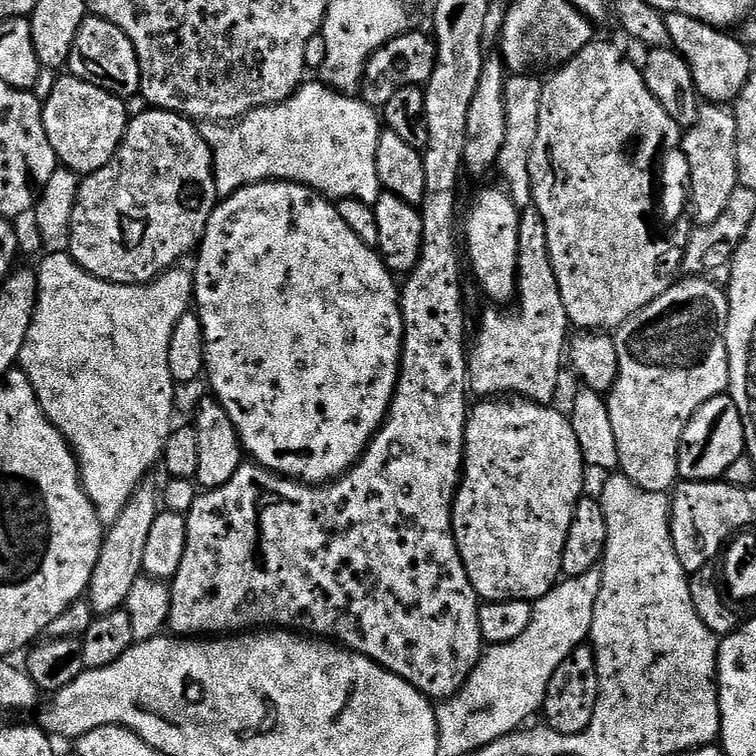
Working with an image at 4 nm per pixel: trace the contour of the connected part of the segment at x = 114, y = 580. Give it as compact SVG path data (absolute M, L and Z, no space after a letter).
M163 468L155 469L143 483L139 485L135 494L124 508L109 530L105 533L104 544L100 548L99 560L95 564L94 574L89 584L88 601L97 616L121 611L129 598L130 590L136 588L136 583L143 575L146 542L150 536L150 529L154 518L160 513L158 506L158 492L166 488L170 477Z

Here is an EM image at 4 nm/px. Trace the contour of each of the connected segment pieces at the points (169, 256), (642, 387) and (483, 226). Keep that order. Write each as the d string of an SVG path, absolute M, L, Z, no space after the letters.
M160 108L144 110L131 117L128 122L128 133L120 143L120 149L114 158L102 170L87 173L81 179L80 189L77 192L76 205L73 208L71 232L68 236L67 251L76 259L76 264L82 266L92 276L105 280L111 284L149 284L156 280L169 268L175 268L188 251L195 249L204 238L204 231L210 222L212 212L218 203L216 191L216 170L212 165L212 148L204 141L203 131L189 117L179 116L176 112L164 112Z
M684 278L681 282L673 283L672 287L667 288L654 302L650 302L645 308L636 312L626 321L615 329L614 339L618 346L618 358L620 359L620 376L616 379L616 386L607 397L607 404L610 414L610 422L613 423L614 436L617 438L618 454L620 455L620 468L623 475L629 476L632 483L637 484L642 490L647 492L663 492L677 487L680 475L680 443L684 437L686 426L690 418L706 402L710 402L716 396L725 395L729 391L728 387L728 294L723 287L711 284L708 278Z
M503 187L484 188L468 212L466 256L472 259L472 270L480 288L496 304L517 299L520 278L520 214L512 195Z

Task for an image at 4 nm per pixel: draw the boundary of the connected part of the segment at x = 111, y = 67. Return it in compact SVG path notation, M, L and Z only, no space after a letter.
M85 16L66 68L79 80L90 82L121 98L129 98L128 96L132 95L135 97L140 90L140 63L130 38L126 38L126 34L118 30L118 26L100 16Z

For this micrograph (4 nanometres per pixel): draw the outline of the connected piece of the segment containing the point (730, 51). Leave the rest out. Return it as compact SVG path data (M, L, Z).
M667 13L664 17L668 27L671 47L679 52L687 62L696 83L697 93L705 101L721 106L739 101L742 90L754 71L749 45L743 39L736 40L727 31L698 22L698 18L686 18L686 14Z

